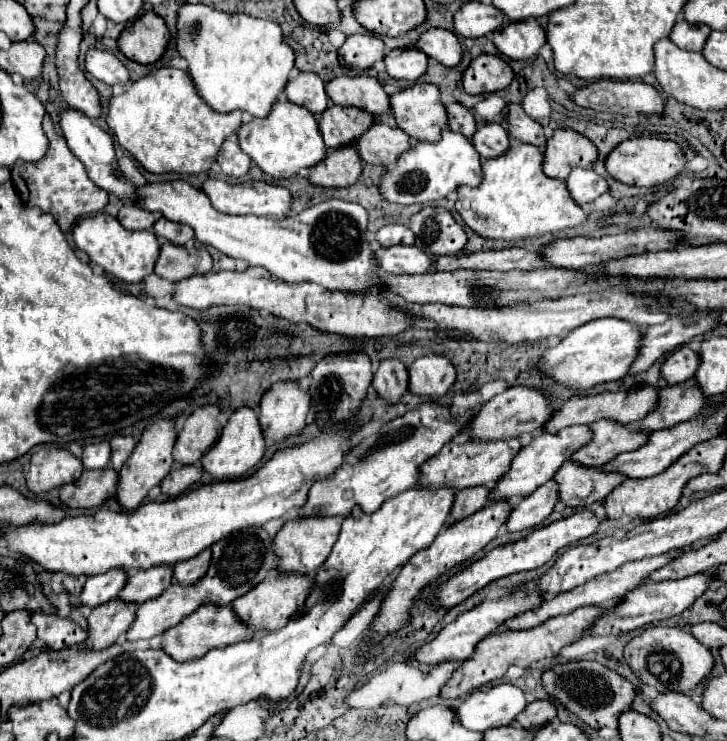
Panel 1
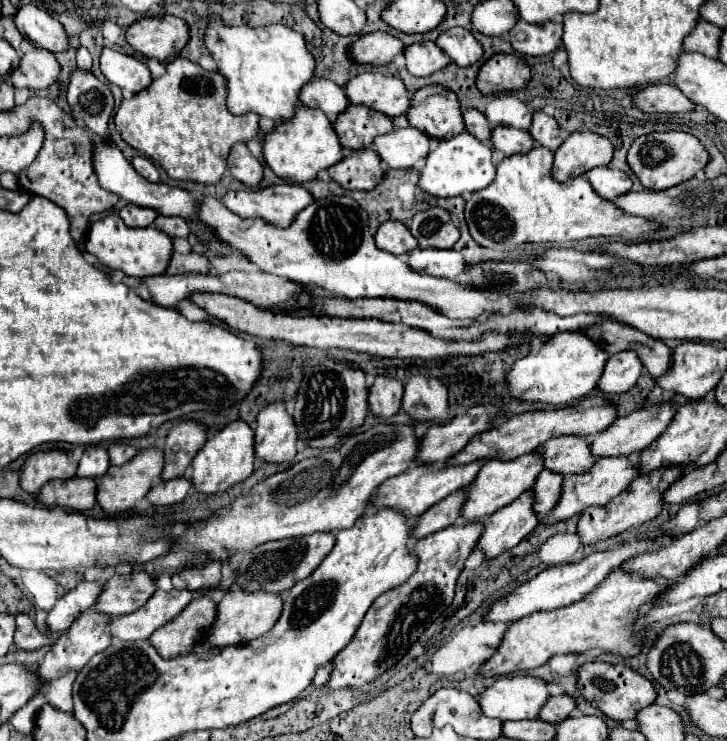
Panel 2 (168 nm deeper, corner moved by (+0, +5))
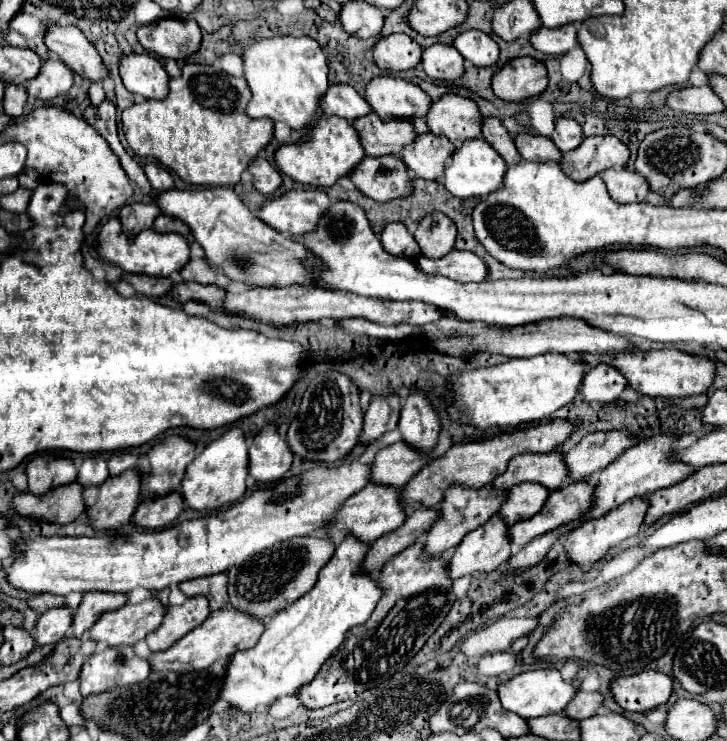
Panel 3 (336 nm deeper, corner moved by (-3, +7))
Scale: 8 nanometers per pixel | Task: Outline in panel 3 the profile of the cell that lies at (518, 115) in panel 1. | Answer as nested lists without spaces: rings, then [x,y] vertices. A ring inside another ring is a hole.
[[[558,118],[554,132],[550,134],[550,140],[556,144],[556,148],[564,154],[572,148],[576,148],[582,142],[582,128],[572,118]]]

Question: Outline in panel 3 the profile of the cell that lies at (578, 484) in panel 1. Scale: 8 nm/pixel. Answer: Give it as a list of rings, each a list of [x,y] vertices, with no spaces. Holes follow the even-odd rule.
[[[516,484],[516,488],[510,488],[508,500],[504,502],[500,514],[510,526],[520,520],[528,520],[540,512],[544,500],[548,500],[548,494],[550,490],[540,488],[540,484]]]

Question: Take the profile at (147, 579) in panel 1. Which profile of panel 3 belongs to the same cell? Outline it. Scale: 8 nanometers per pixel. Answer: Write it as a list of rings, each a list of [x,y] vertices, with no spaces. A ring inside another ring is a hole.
[[[88,592],[80,608],[74,612],[74,636],[82,636],[82,632],[90,630],[104,612],[122,608],[126,602],[128,602],[126,594]]]

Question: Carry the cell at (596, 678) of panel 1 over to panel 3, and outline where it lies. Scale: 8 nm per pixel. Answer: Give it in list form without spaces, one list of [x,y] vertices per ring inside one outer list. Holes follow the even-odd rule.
[[[644,670],[640,674],[614,678],[610,692],[626,712],[648,712],[666,704],[672,694],[672,678],[662,672]]]

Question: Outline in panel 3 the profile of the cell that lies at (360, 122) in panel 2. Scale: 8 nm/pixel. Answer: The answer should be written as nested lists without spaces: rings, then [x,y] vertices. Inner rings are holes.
[[[374,112],[354,120],[352,124],[360,136],[360,144],[366,156],[398,154],[416,136],[408,120],[386,120],[382,122]]]

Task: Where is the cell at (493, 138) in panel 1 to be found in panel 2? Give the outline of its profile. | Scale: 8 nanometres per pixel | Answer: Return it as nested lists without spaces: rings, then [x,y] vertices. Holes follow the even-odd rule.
[[[509,126],[495,128],[491,142],[493,142],[493,148],[503,152],[505,156],[527,154],[535,146],[535,140],[533,140],[533,136],[527,130],[509,128]]]

